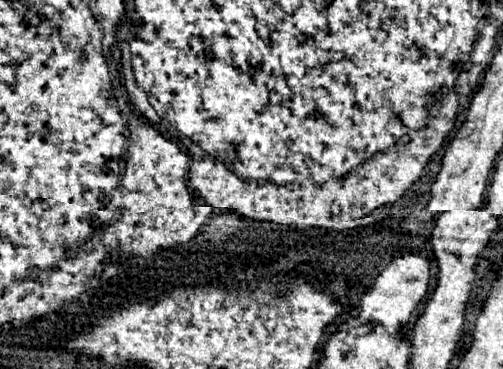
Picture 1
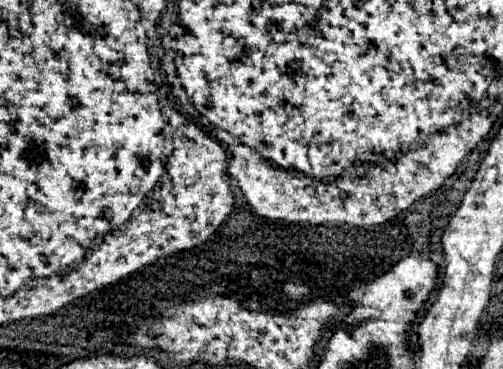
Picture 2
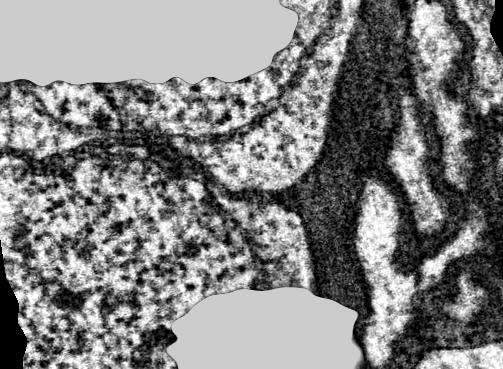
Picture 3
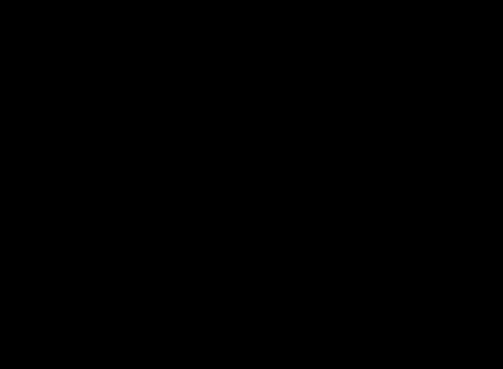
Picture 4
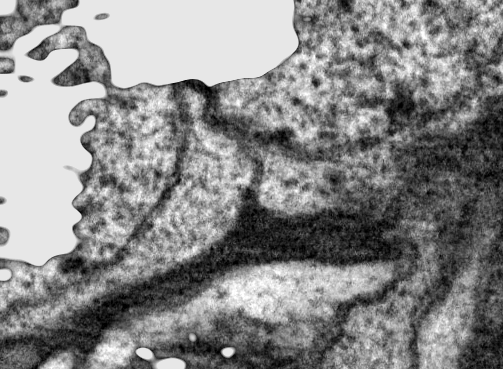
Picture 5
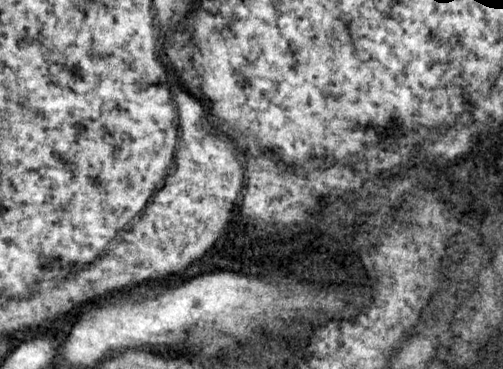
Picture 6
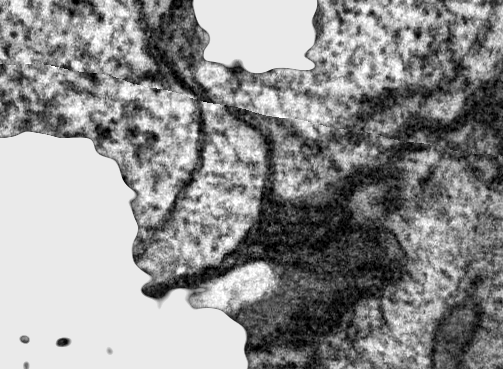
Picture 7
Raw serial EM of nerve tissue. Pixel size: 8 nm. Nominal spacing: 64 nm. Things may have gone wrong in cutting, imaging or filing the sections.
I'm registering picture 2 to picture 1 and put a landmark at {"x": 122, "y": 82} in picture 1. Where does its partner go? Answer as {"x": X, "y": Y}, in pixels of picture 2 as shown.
{"x": 159, "y": 78}

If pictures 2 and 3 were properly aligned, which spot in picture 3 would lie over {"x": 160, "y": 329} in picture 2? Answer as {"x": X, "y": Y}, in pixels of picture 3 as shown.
{"x": 397, "y": 97}

